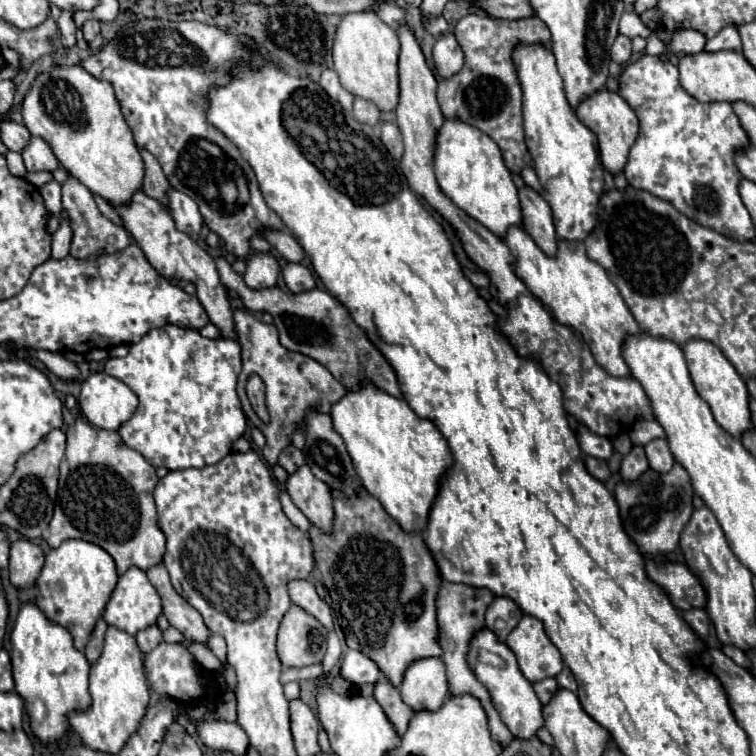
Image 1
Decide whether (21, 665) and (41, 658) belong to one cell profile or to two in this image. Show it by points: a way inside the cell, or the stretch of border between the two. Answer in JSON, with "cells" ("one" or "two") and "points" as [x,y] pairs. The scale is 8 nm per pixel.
{"cells":"one","points":[[31,666]]}

